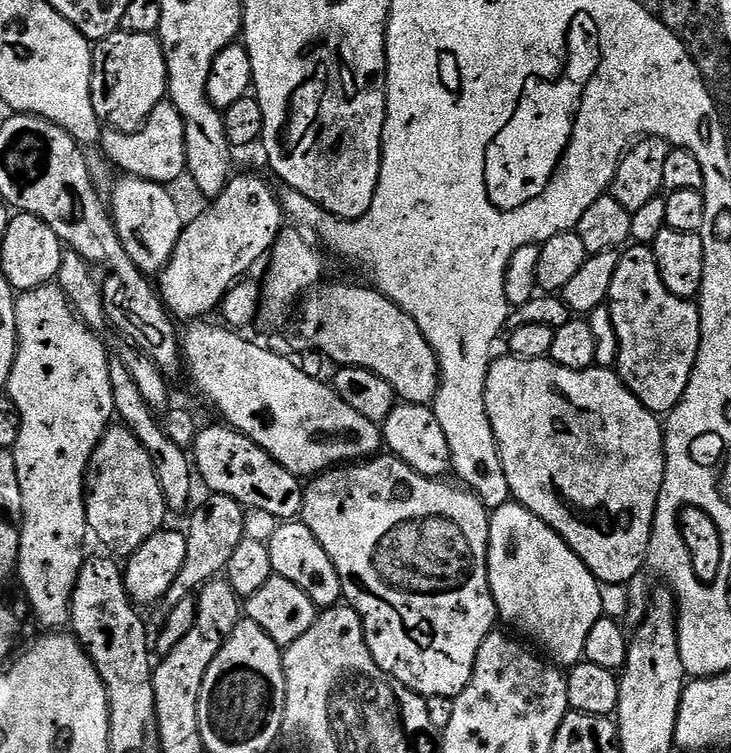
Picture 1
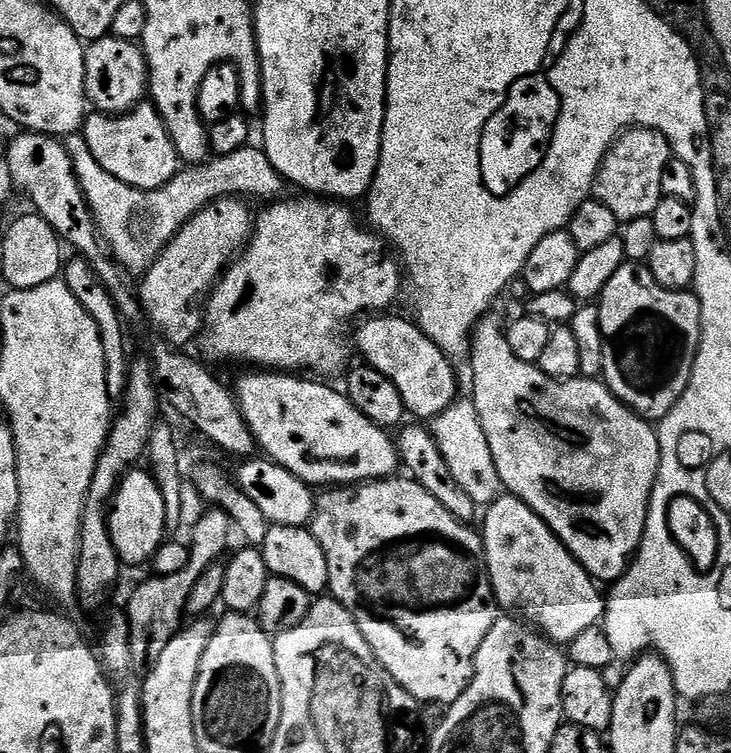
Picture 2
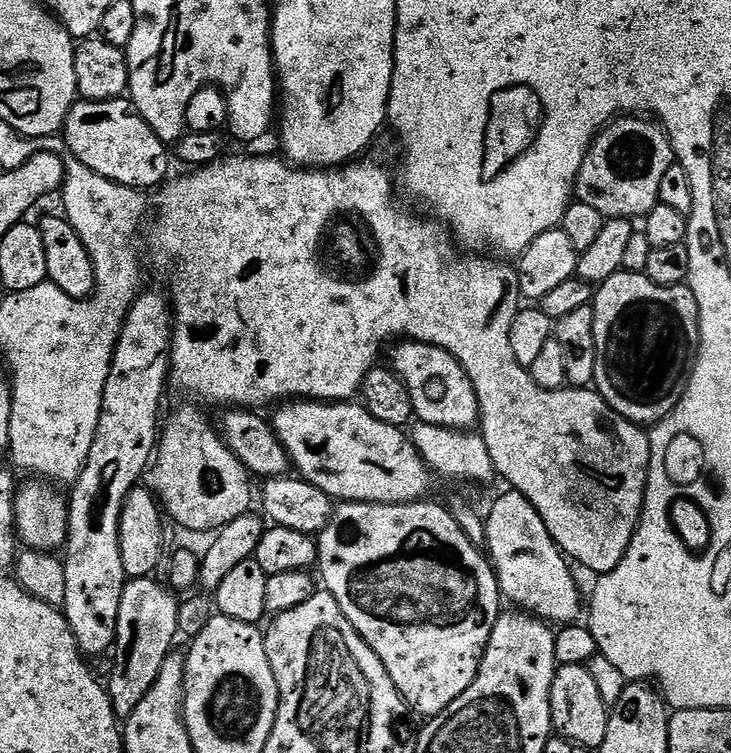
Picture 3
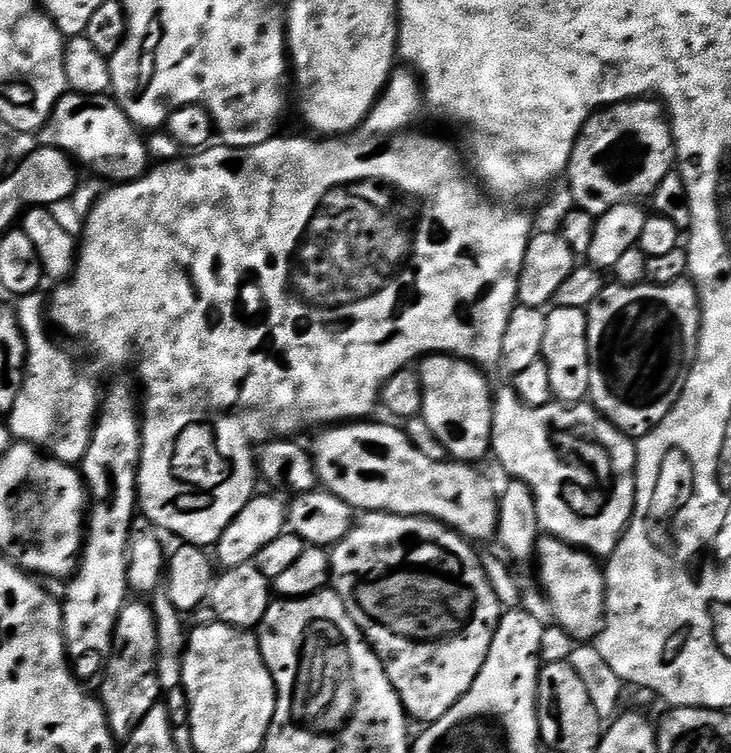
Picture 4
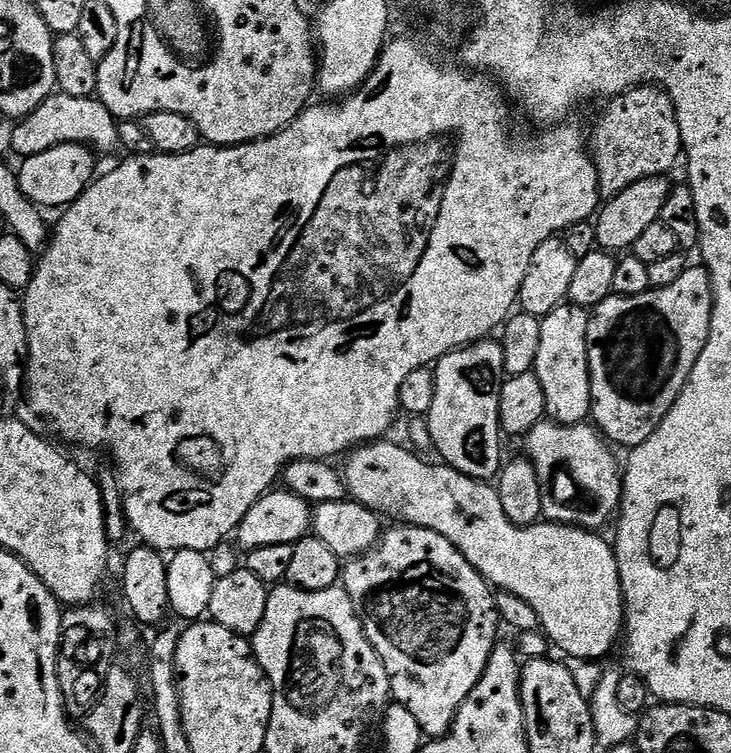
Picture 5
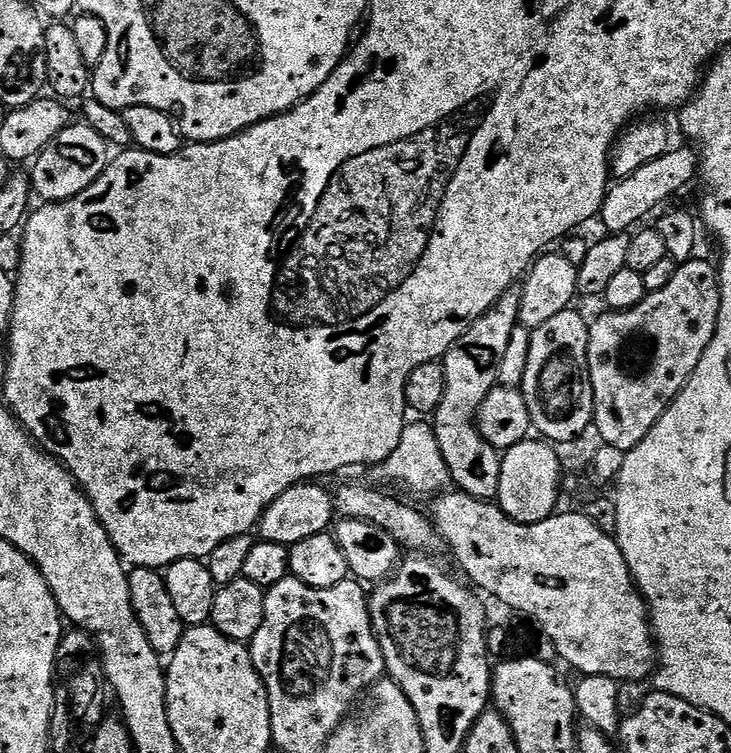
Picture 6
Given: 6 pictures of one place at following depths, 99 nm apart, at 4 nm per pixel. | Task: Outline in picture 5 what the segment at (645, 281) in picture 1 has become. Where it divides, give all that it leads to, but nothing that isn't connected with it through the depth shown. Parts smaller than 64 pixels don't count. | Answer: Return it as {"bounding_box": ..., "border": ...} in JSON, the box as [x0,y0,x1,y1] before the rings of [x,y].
{"bounding_box":[588,266,713,450],"border":[[[689,266],[682,278],[670,286],[649,288],[647,292],[633,296],[613,294],[591,309],[588,317],[588,373],[592,387],[590,416],[595,427],[613,445],[621,444],[624,450],[631,450],[658,430],[662,418],[666,418],[670,406],[674,406],[678,394],[682,394],[690,370],[694,370],[694,362],[698,362],[710,338],[713,306],[712,279],[707,268]]]}

